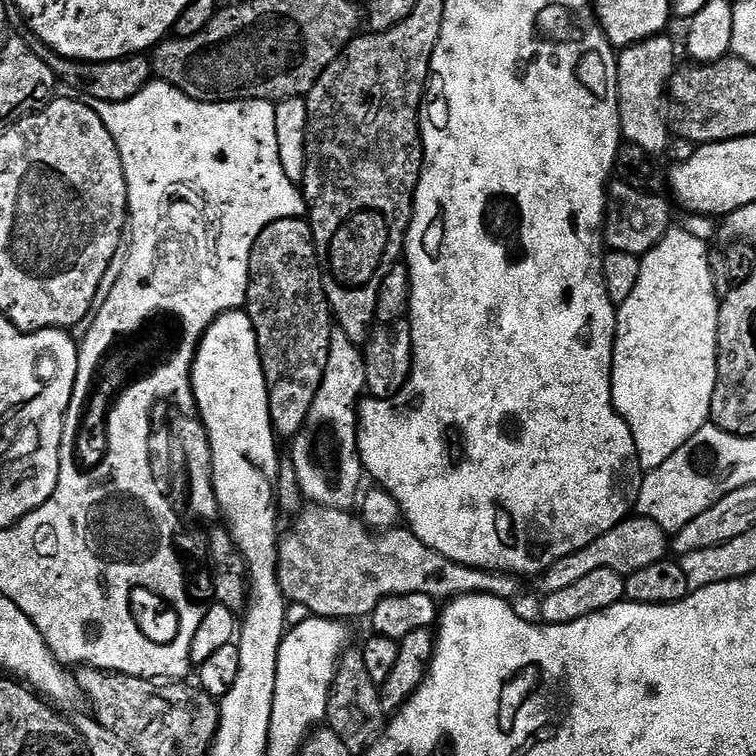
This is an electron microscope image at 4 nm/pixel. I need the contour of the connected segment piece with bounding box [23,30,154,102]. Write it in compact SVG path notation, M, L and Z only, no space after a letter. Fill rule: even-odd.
M31 30L23 33L24 44L50 66L57 81L68 88L73 88L73 93L84 98L98 98L102 102L122 102L134 98L153 79L152 61L147 55L123 56L121 60L67 60L62 54L55 52L42 38L38 38Z

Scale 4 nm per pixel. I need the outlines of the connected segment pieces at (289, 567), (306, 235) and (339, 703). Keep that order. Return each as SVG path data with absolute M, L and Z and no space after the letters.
M305 507L291 528L289 536L281 535L278 540L276 574L285 597L291 603L308 606L313 616L341 622L348 622L351 616L368 618L382 598L398 594L426 594L437 602L447 602L457 596L470 594L486 594L511 601L516 592L517 577L507 572L487 572L484 568L471 568L454 562L430 550L430 546L422 543L404 526L389 528L377 534L351 511L342 508Z
M286 218L270 222L270 226L258 234L258 242L254 242L254 250L250 254L246 311L258 338L272 428L277 437L295 438L305 431L304 423L307 425L312 415L312 403L326 374L326 358L330 358L330 338L334 331L332 308L328 305L324 289L324 274L320 271L312 226L307 219Z
M349 647L341 655L336 665L336 677L332 679L332 689L328 695L328 715L326 724L353 754L367 753L377 736L386 727L386 714L382 710L380 690L366 670L363 651L359 647Z

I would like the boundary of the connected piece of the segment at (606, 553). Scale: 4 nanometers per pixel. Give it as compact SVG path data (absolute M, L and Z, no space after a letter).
M633 515L631 518L623 520L614 530L602 534L590 546L578 550L572 556L562 558L554 562L554 566L547 568L539 577L541 593L547 594L554 590L563 590L565 586L571 586L572 583L578 582L578 578L590 574L590 570L614 570L618 575L627 578L634 574L634 570L642 570L654 562L665 559L670 552L670 536L662 530L652 520L644 516Z

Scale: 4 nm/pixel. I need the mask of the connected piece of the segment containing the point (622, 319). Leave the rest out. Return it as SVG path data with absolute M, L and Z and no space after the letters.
M683 226L669 228L658 244L640 257L638 283L630 298L618 305L612 355L612 404L626 426L630 426L630 434L634 434L634 446L644 470L662 466L678 446L686 446L709 423L712 414L714 386L718 382L716 339L720 300L710 276L709 251L706 241L694 238Z

